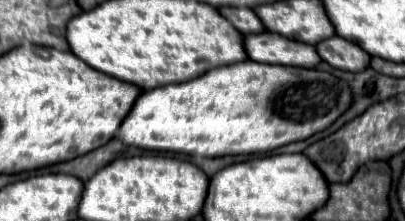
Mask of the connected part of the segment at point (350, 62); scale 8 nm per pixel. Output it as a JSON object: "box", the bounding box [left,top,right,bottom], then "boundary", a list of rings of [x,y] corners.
{"box":[317,36,371,72],"boundary":[[[333,36],[319,42],[317,52],[327,64],[339,70],[351,70],[351,72],[361,72],[363,68],[369,66],[369,60],[371,60],[371,56],[363,52],[359,44],[351,44],[341,36]]]}

